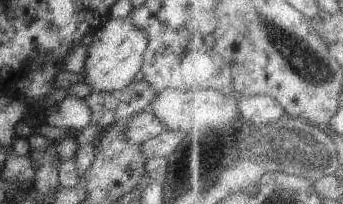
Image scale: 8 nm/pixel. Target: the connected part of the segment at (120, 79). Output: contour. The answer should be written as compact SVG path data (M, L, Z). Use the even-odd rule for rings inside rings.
M129 18L108 19L92 33L93 39L88 47L81 74L93 92L114 92L123 89L133 82L135 75L142 69L142 59L148 48L148 37L142 29L134 26Z

